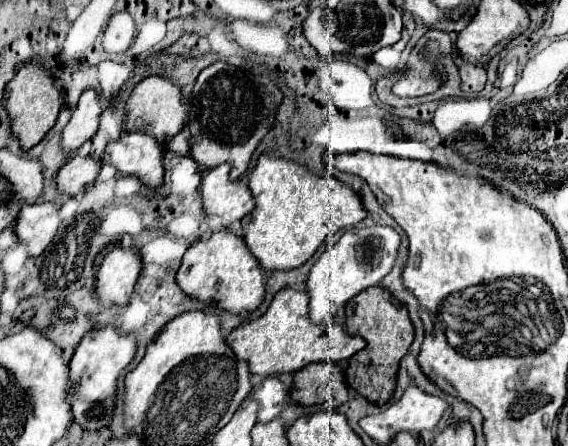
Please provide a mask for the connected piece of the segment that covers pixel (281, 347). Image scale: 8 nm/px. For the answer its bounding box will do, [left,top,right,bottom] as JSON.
[226,289,366,377]

